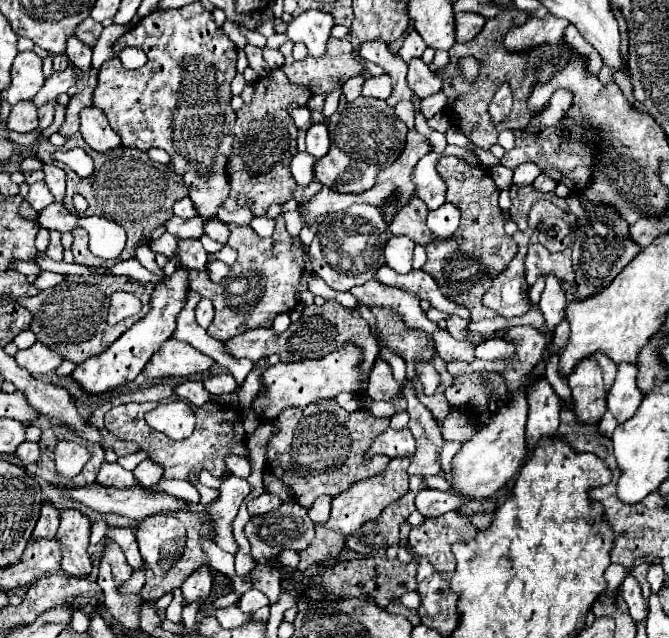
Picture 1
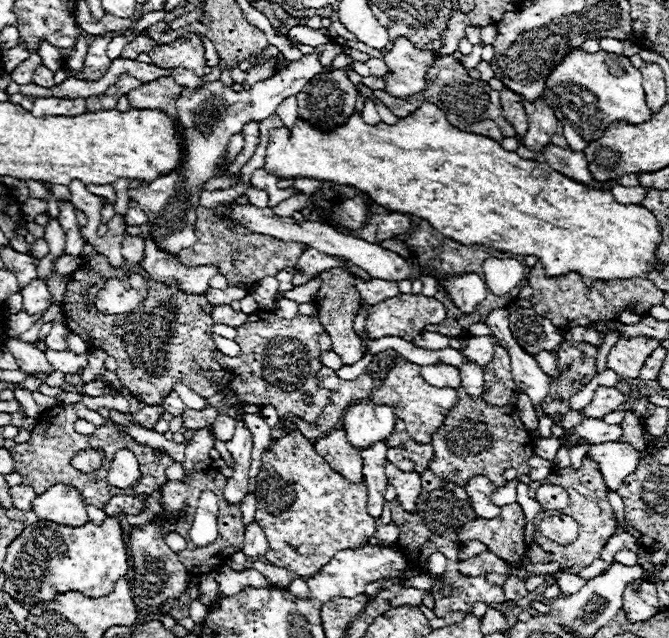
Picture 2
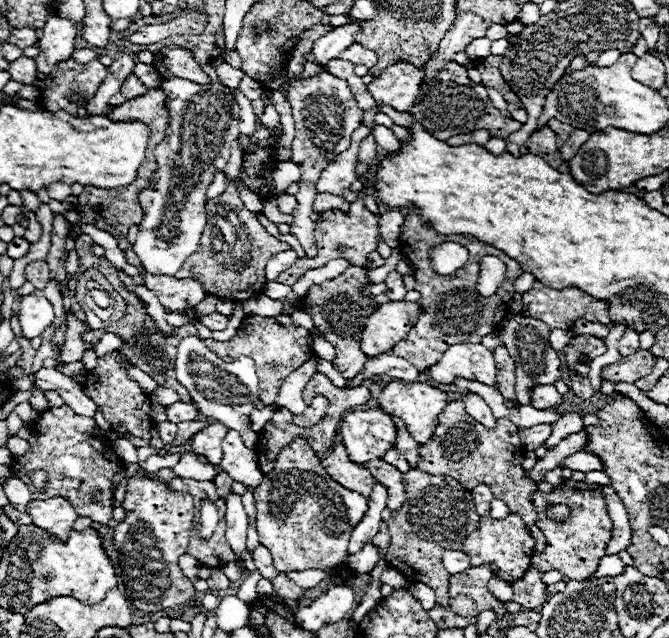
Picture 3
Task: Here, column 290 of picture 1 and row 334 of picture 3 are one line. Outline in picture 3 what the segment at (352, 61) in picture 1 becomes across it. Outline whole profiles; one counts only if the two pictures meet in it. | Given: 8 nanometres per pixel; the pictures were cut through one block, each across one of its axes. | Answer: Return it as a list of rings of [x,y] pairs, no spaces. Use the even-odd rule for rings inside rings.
[[[68,312],[68,322],[66,322],[66,332],[64,332],[64,348],[60,352],[64,362],[76,362],[82,358],[82,354],[86,352],[84,340],[82,340],[84,328],[82,322],[74,316],[74,312]]]

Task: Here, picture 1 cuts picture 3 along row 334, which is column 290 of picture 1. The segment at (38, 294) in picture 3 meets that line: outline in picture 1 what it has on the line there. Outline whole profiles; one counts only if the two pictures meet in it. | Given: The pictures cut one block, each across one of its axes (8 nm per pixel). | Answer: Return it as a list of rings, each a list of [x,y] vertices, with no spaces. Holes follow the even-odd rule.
[[[308,10],[288,24],[286,36],[292,42],[304,42],[308,46],[308,54],[318,58],[326,50],[332,26],[334,26],[332,14],[322,10]]]

